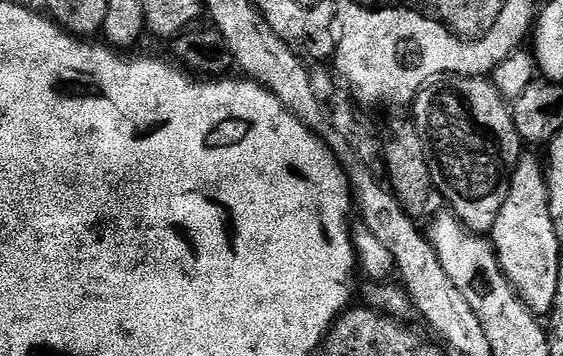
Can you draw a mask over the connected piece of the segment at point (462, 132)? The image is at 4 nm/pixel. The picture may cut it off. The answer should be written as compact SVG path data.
M452 76L436 79L420 90L413 101L414 108L415 129L417 134L421 134L421 142L425 142L431 157L433 182L436 190L443 195L446 207L469 231L490 234L497 222L497 214L501 214L501 206L505 206L513 170L525 152L508 101L504 100L490 79L481 76Z

